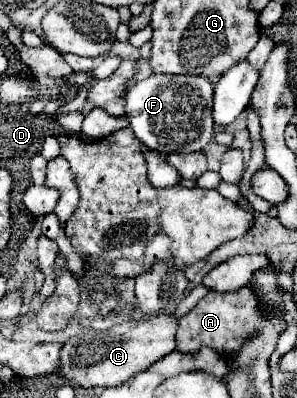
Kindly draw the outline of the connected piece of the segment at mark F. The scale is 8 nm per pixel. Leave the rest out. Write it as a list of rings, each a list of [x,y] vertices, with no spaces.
[[[152,74],[124,92],[126,116],[136,138],[160,154],[200,152],[214,136],[212,94],[214,86],[208,78]]]

